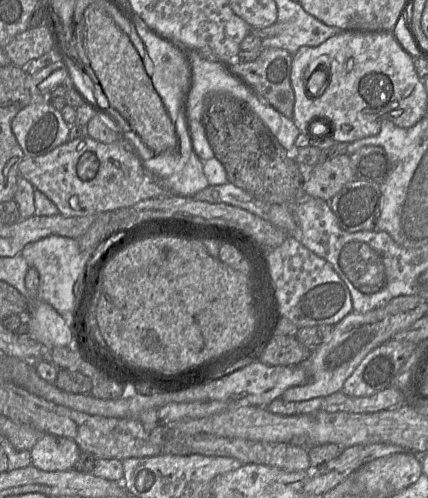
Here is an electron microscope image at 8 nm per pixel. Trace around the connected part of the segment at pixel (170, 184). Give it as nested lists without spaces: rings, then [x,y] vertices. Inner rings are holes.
[[[194,150],[187,164],[168,178],[156,178],[164,187],[166,194],[193,196],[210,184],[203,172],[203,161]]]

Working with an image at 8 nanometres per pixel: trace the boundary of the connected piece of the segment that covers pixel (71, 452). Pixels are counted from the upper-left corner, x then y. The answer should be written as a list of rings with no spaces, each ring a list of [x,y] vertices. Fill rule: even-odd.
[[[44,434],[29,451],[31,465],[45,472],[74,469],[81,451],[67,438]]]

